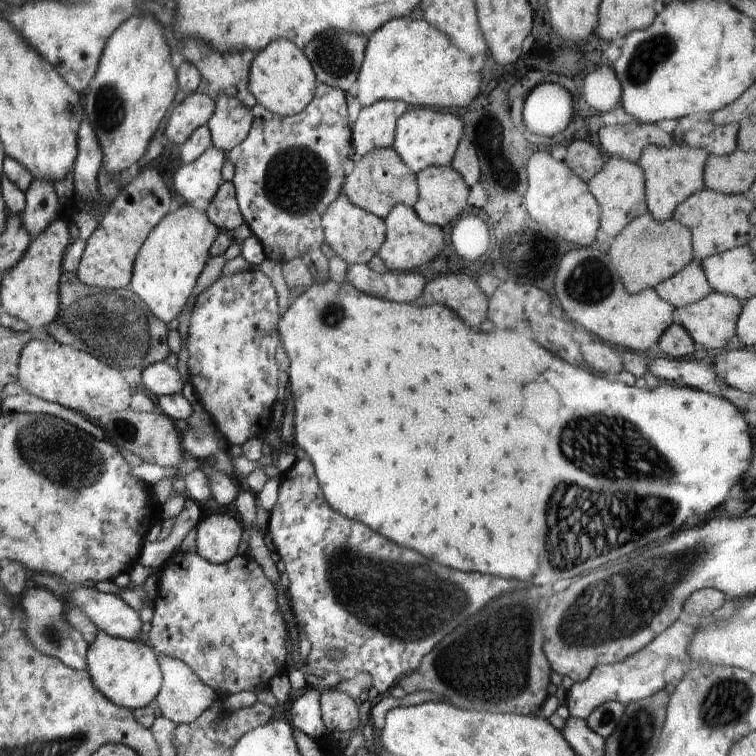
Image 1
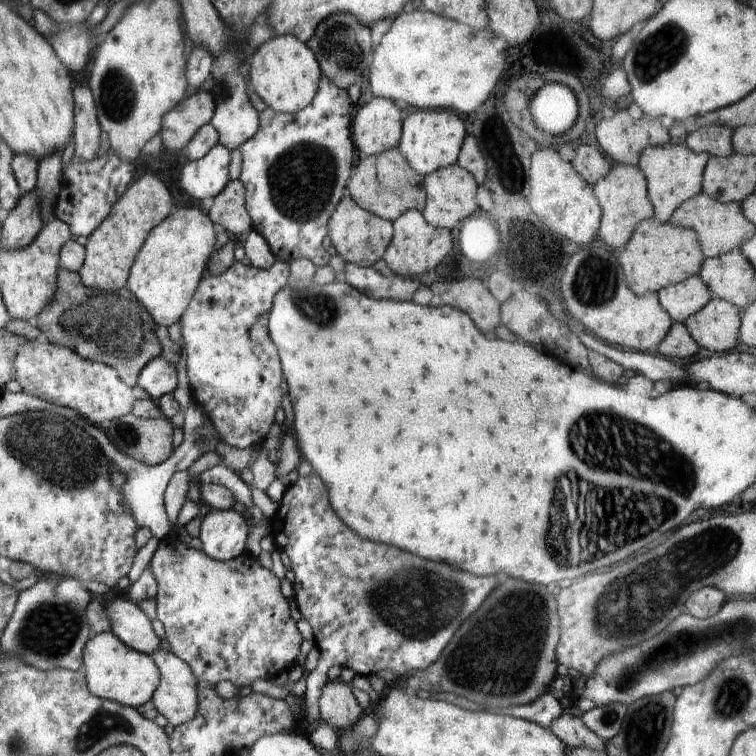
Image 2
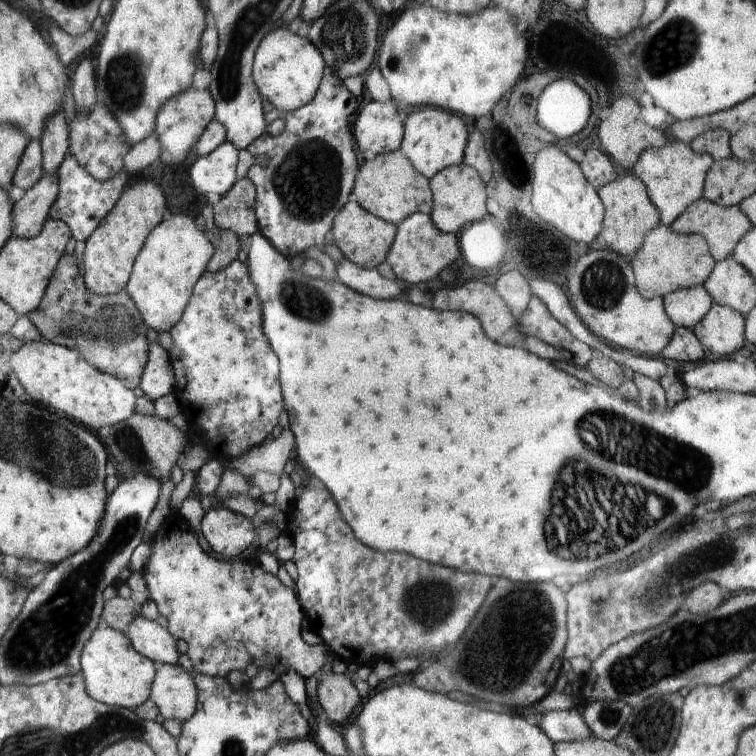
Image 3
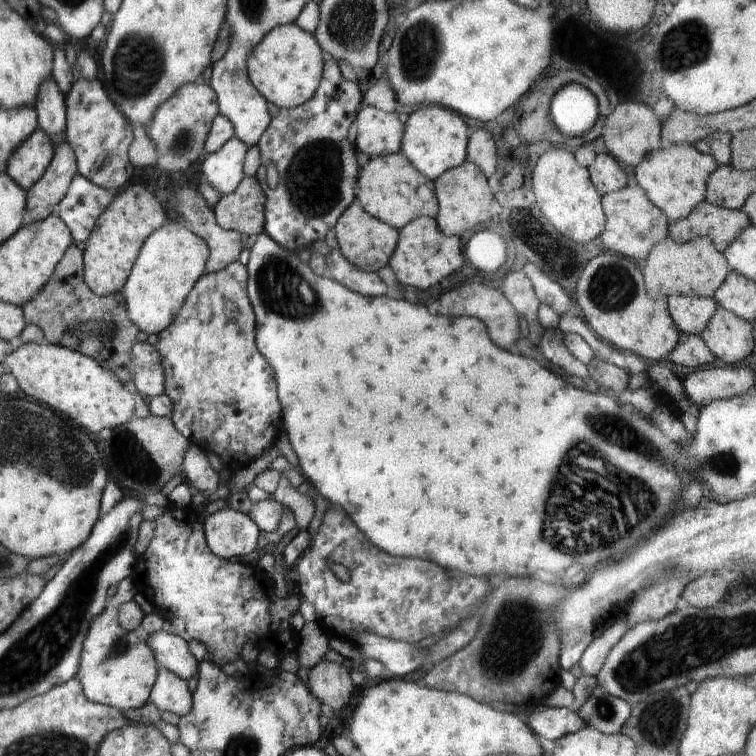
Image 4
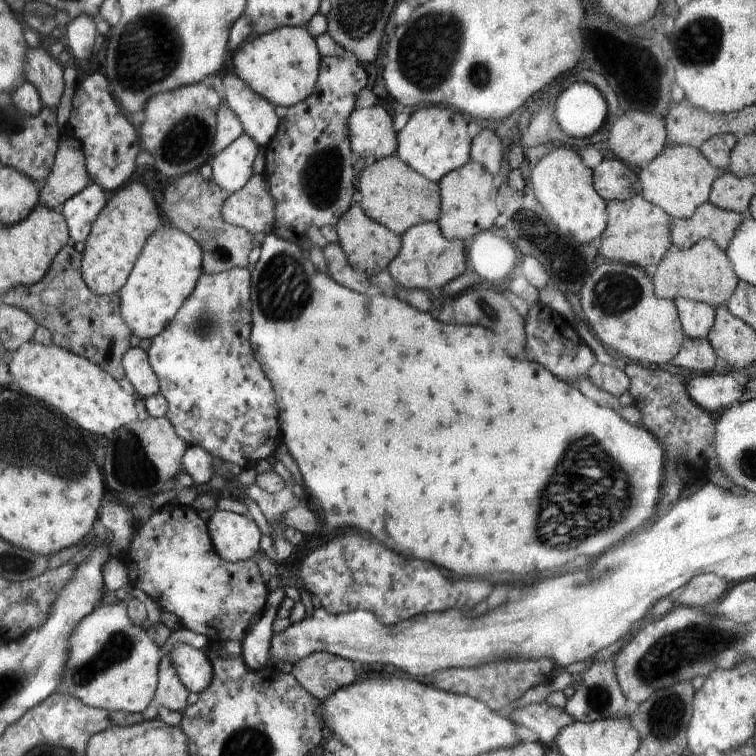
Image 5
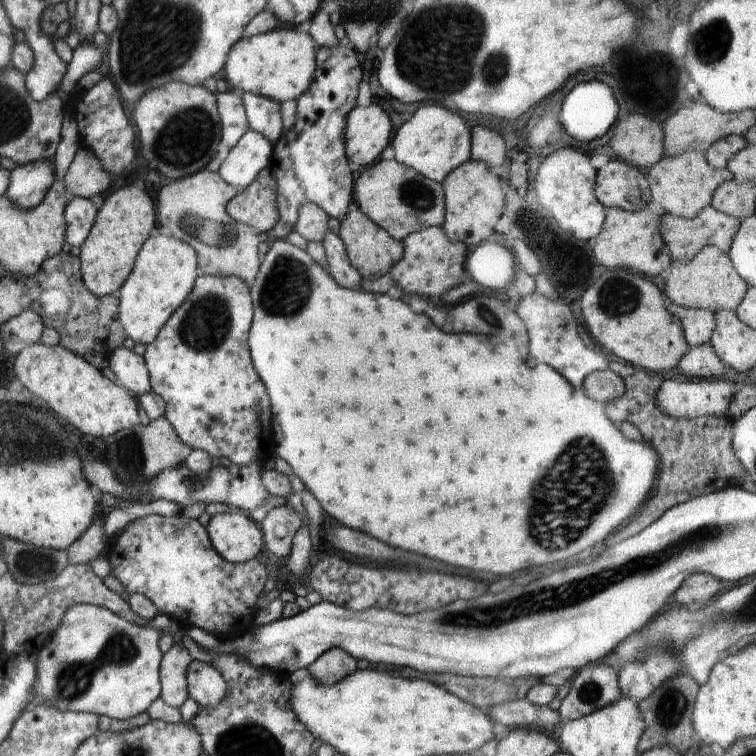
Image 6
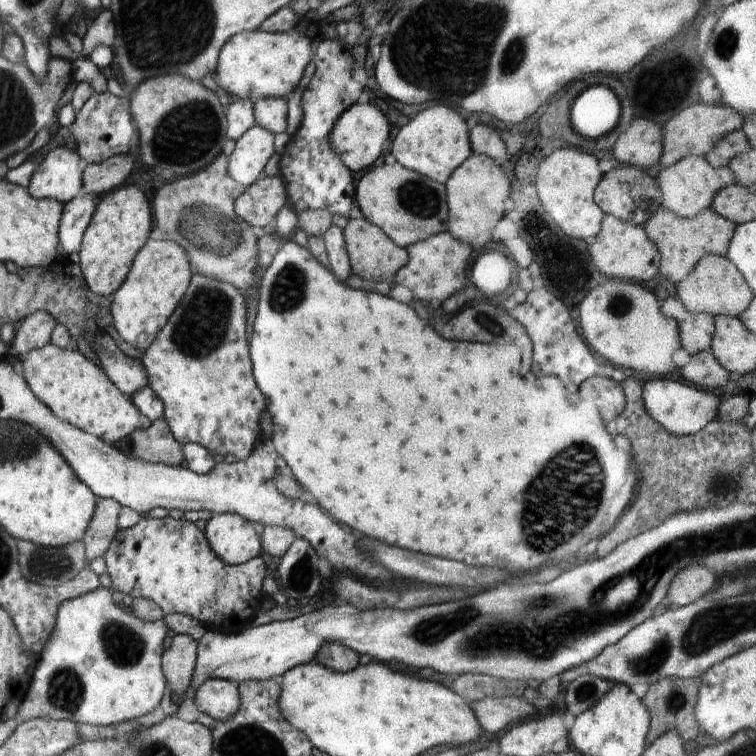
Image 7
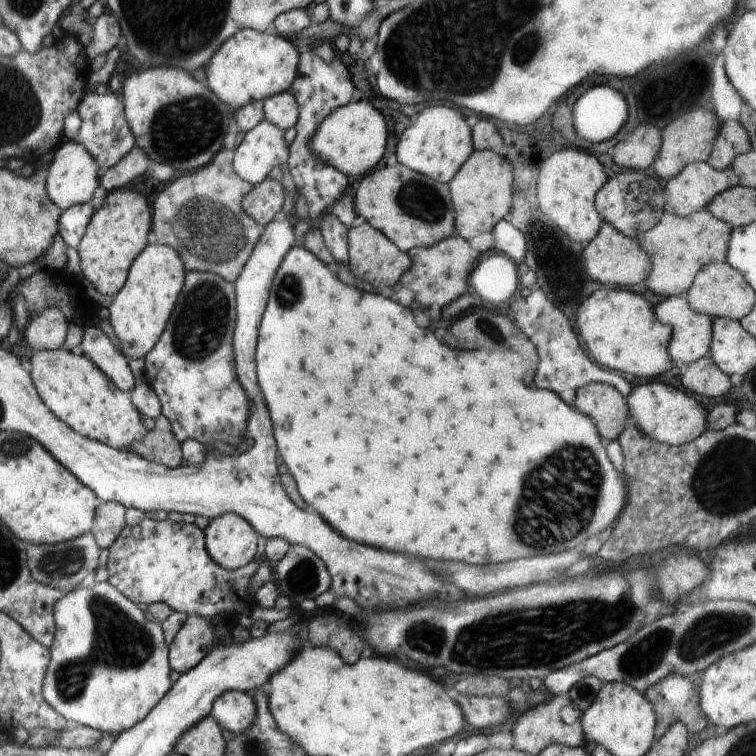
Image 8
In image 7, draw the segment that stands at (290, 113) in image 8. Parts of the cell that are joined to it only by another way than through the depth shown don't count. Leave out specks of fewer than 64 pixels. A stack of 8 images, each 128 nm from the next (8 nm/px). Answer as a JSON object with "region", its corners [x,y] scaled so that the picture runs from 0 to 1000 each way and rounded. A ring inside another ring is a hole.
{"region":[[[349,130],[335,135],[335,148],[340,165],[362,176],[380,171],[380,131]]]}

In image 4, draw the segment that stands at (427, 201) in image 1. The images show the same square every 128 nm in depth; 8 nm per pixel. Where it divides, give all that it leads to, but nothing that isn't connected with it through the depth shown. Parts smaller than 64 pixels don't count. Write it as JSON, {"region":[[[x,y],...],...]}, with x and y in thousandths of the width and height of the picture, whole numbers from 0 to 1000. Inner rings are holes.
{"region":[[[622,213],[593,224],[573,239],[575,258],[581,267],[581,286],[577,288],[581,303],[594,313],[604,312],[616,317],[628,304],[635,304],[649,284],[651,261],[644,233]]]}

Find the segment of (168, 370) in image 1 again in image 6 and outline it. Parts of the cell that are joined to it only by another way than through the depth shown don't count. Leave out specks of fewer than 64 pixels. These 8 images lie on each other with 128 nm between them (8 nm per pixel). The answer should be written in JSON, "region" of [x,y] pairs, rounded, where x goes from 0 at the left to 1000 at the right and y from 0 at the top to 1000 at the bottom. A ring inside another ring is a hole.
{"region":[[[164,458],[153,460],[146,471],[146,489],[156,500],[156,507],[179,526],[201,517],[192,475]]]}

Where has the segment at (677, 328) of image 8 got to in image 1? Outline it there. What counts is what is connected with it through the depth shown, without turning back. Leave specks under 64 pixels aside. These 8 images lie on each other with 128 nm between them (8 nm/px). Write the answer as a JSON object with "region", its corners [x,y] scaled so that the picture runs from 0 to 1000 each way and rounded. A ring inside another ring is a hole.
{"region":[[[917,344],[885,370],[866,378],[866,385],[893,410],[934,394],[943,381],[939,378],[926,347]]]}

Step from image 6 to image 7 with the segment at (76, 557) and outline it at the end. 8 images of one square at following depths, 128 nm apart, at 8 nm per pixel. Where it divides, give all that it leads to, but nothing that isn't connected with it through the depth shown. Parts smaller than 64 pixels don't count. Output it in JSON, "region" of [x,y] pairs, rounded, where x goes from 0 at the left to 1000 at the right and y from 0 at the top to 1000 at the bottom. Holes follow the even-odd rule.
{"region":[[[127,657],[127,671],[123,685],[118,692],[111,710],[107,713],[108,720],[111,720],[111,733],[114,733],[116,743],[136,737],[143,729],[146,720],[148,720],[148,714],[152,712],[153,704],[157,701],[156,675],[159,675],[159,672],[153,661]]]}

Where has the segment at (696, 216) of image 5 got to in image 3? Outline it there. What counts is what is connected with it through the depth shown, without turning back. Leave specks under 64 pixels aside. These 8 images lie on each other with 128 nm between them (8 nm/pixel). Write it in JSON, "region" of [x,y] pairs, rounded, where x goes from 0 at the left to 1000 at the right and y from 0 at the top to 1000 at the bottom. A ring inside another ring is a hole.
{"region":[[[929,262],[914,269],[909,278],[885,300],[892,307],[903,311],[911,311],[913,308],[929,311],[935,317],[938,335],[944,340],[944,344],[954,345],[968,339],[972,325],[979,320],[979,315],[996,300],[996,296],[978,271],[956,274]]]}

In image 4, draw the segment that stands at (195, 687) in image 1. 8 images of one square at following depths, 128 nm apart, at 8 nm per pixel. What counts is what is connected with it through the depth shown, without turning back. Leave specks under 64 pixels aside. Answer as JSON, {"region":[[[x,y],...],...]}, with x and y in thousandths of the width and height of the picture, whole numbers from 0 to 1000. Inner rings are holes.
{"region":[[[208,882],[208,896],[197,918],[197,926],[212,942],[230,942],[239,948],[251,942],[255,918],[243,898],[234,896],[221,884]]]}

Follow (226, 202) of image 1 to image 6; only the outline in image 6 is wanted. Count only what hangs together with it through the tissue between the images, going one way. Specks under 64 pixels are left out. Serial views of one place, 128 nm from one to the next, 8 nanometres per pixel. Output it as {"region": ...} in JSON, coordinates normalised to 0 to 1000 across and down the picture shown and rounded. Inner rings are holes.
{"region":[[[354,222],[344,225],[344,229],[339,230],[336,241],[327,249],[316,251],[312,259],[302,267],[299,280],[302,280],[302,286],[307,291],[336,302],[345,312],[352,311],[353,307],[360,304],[370,292],[365,275],[365,238],[362,238],[360,228]]]}

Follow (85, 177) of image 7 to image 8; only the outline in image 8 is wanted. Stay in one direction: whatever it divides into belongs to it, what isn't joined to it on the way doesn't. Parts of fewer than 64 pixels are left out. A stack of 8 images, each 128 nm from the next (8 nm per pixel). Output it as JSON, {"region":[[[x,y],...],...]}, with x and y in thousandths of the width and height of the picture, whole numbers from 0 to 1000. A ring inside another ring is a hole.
{"region":[[[177,192],[175,198],[164,205],[164,209],[160,209],[151,220],[139,225],[132,233],[131,246],[135,246],[142,255],[164,249],[169,241],[188,233],[200,216],[201,213],[190,201],[190,197]]]}

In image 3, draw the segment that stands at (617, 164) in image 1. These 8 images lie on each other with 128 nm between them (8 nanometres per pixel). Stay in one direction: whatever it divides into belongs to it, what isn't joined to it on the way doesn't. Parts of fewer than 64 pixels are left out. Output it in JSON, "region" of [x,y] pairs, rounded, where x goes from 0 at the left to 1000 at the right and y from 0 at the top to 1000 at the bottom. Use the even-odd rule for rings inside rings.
{"region":[[[831,230],[790,249],[790,255],[800,275],[798,298],[792,307],[796,317],[810,332],[836,344],[853,312],[873,299],[874,294],[870,276],[857,259],[854,245],[841,231]]]}

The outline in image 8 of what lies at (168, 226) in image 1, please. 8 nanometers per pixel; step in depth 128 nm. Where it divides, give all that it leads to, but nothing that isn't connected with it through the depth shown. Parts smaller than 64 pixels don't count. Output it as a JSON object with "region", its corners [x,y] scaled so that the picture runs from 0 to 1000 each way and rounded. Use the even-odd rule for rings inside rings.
{"region":[[[212,321],[194,324],[171,354],[163,381],[143,410],[159,466],[169,475],[190,474],[209,452],[245,374],[245,352],[234,331]]]}

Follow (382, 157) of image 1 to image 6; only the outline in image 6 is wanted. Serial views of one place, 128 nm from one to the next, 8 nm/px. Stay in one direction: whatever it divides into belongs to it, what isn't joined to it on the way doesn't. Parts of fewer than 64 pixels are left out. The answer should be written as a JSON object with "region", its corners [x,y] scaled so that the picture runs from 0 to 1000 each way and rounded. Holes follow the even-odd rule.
{"region":[[[521,212],[492,216],[476,230],[468,249],[468,266],[479,283],[503,299],[522,317],[534,319],[540,310],[582,299],[589,291],[589,259],[586,246],[554,230],[546,222]]]}

